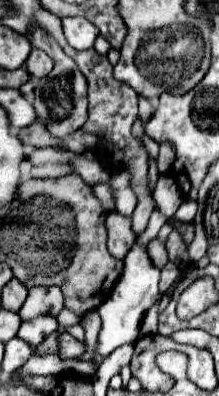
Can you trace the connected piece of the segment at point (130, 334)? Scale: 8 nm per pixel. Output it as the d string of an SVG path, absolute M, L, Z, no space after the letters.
M133 244L133 248L129 250L129 254L125 258L125 270L123 270L121 278L113 286L107 300L97 308L97 312L103 320L103 328L101 328L99 338L97 338L97 348L93 350L95 356L91 362L95 366L99 366L115 348L119 348L123 344L131 344L139 338L139 328L141 328L143 316L159 298L159 286L157 284L159 284L159 270L149 260L147 250L139 244Z

